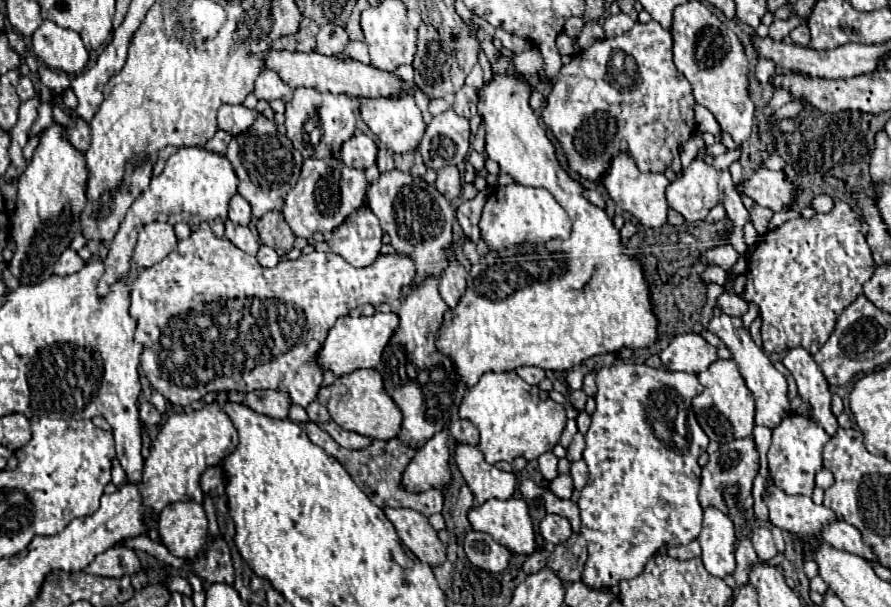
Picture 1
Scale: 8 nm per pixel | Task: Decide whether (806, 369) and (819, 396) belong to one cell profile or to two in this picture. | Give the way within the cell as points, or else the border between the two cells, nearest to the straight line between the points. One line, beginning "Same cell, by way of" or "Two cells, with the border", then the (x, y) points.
Same cell, by way of (812, 381)

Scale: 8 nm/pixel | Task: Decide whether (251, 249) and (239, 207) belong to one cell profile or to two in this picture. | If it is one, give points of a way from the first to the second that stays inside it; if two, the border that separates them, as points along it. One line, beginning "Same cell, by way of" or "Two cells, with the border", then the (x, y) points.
Two cells, with the border (229, 218), (231, 219), (231, 222), (234, 222), (236, 225), (248, 226)

